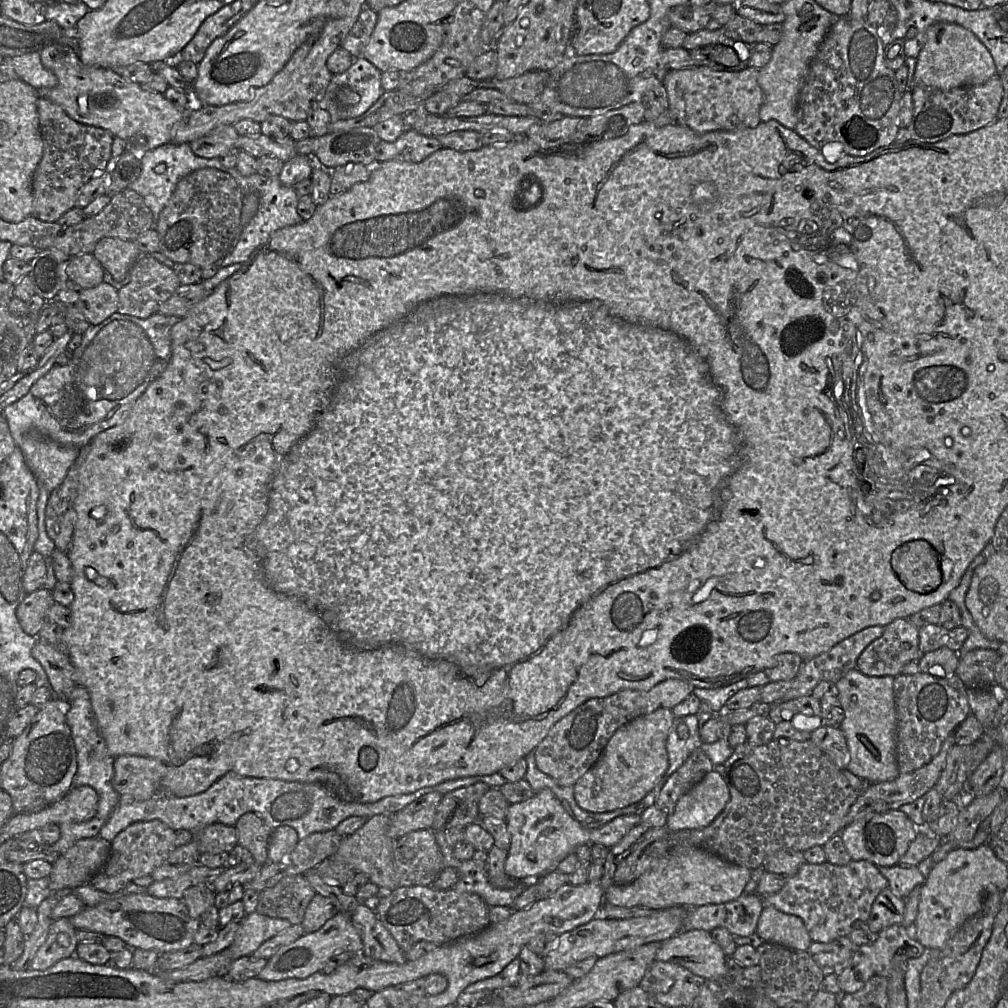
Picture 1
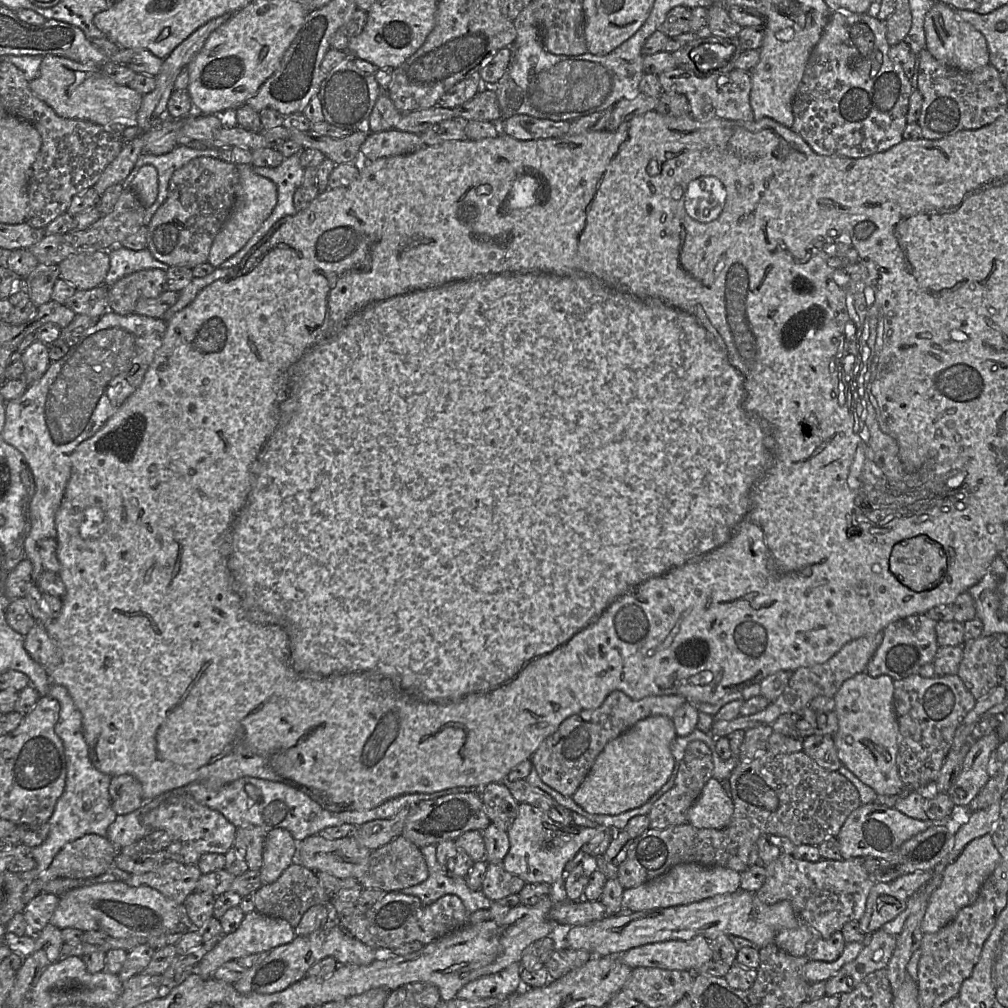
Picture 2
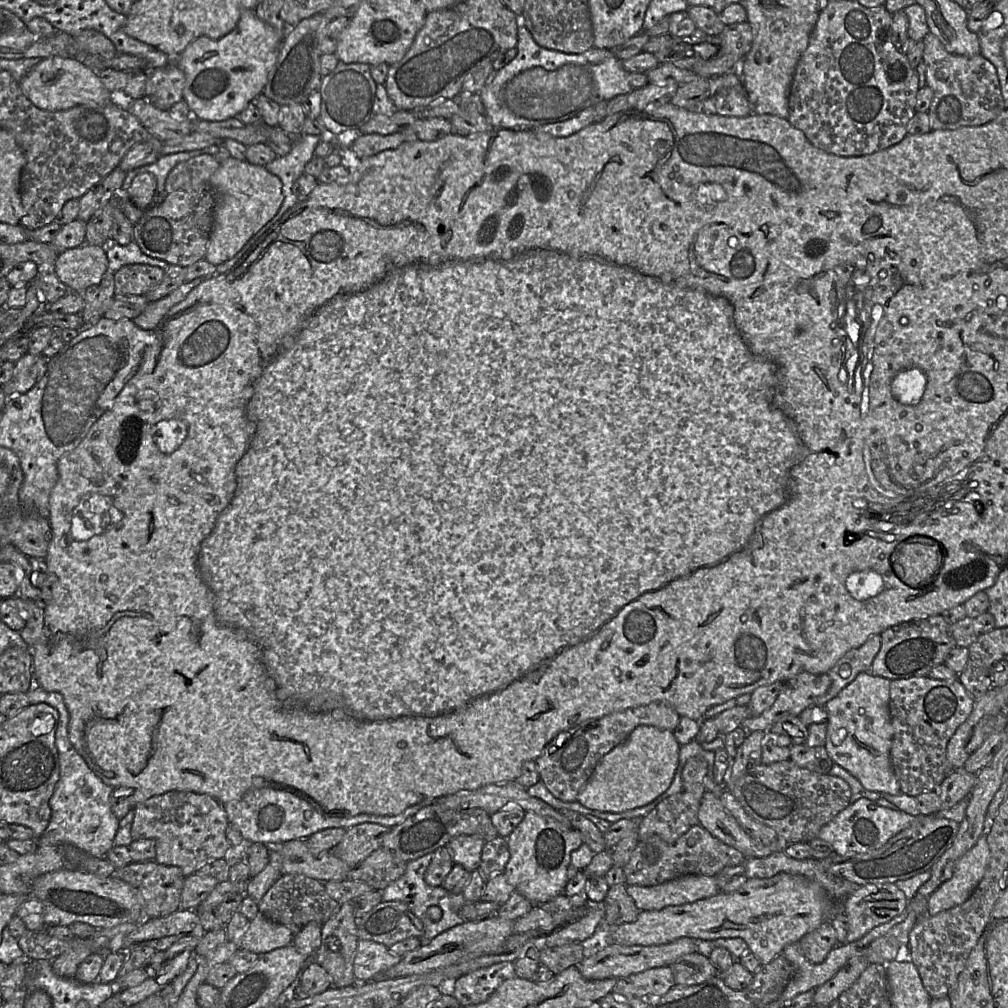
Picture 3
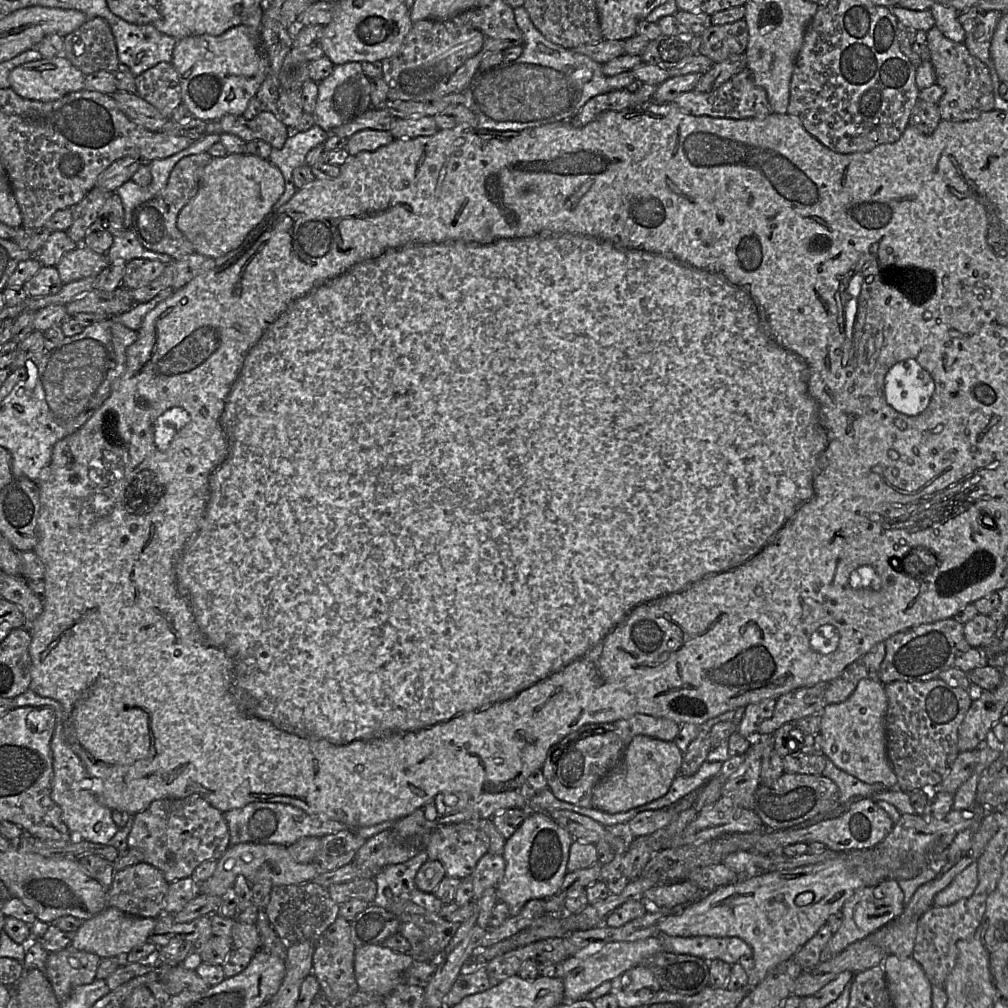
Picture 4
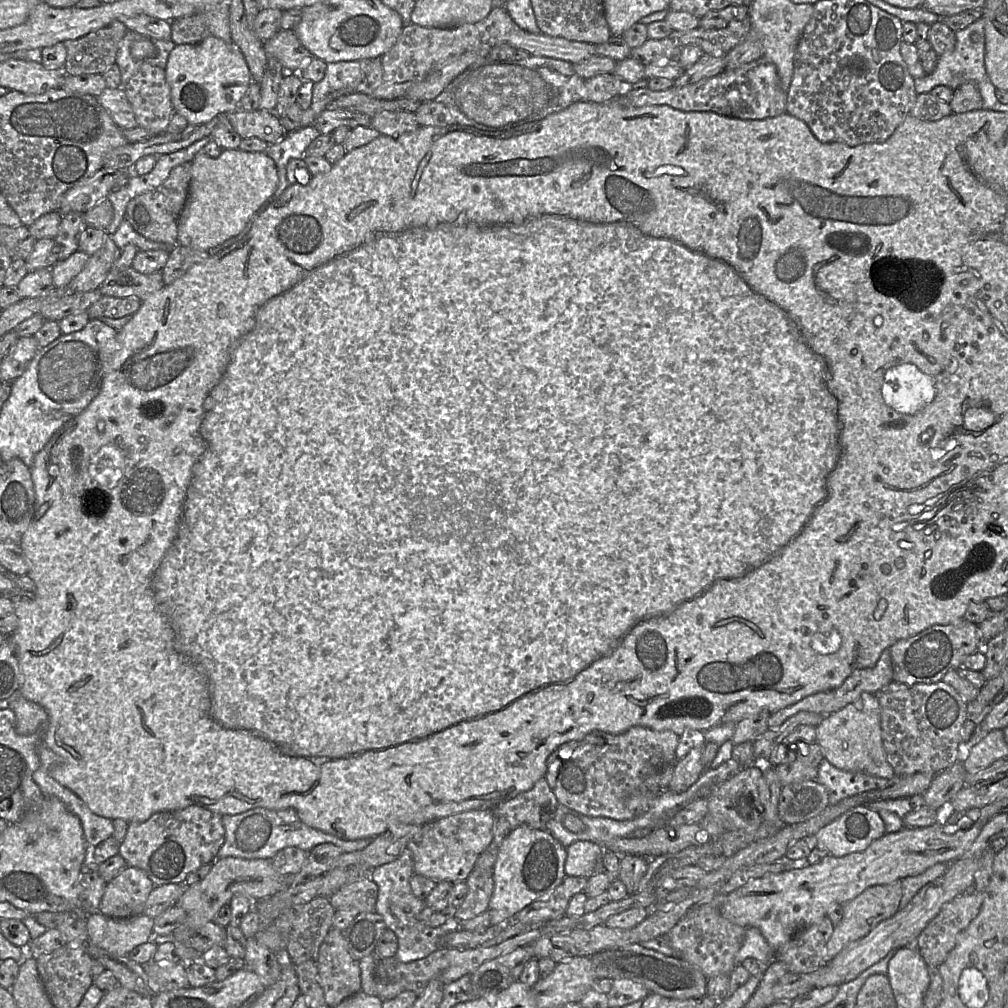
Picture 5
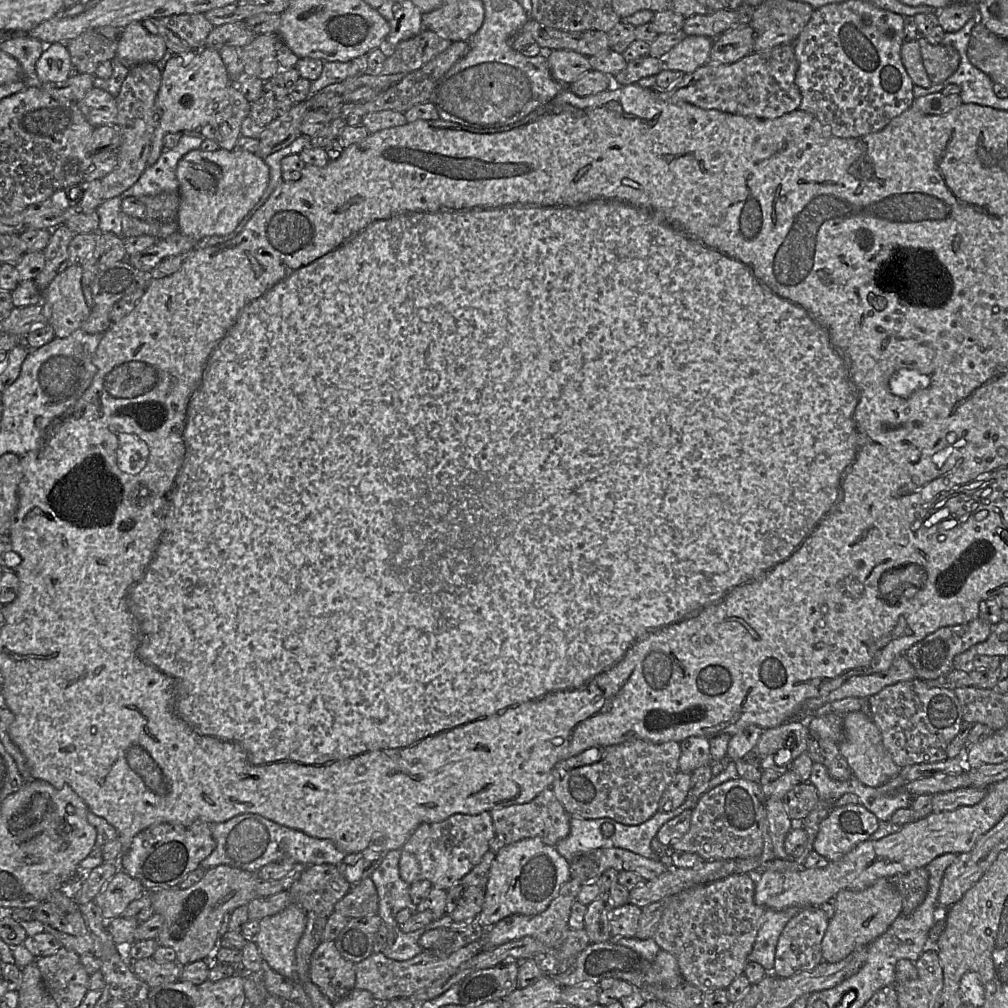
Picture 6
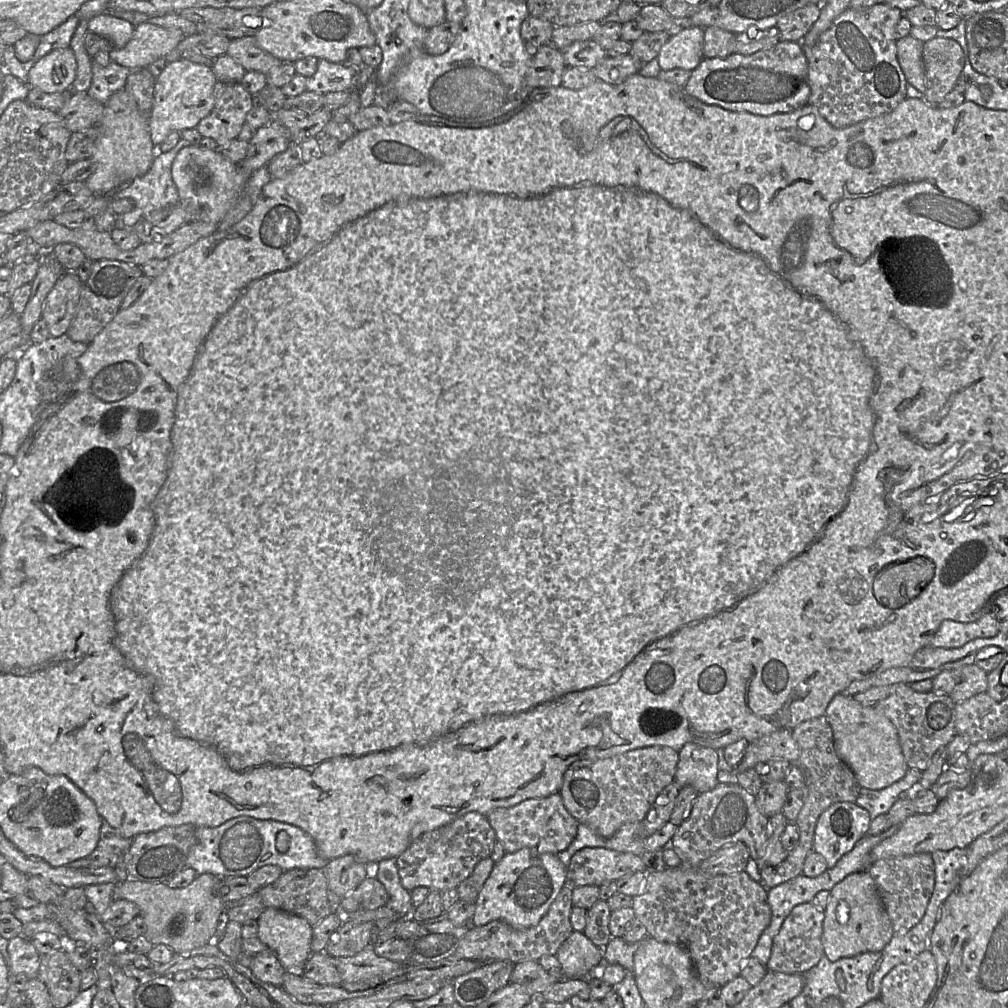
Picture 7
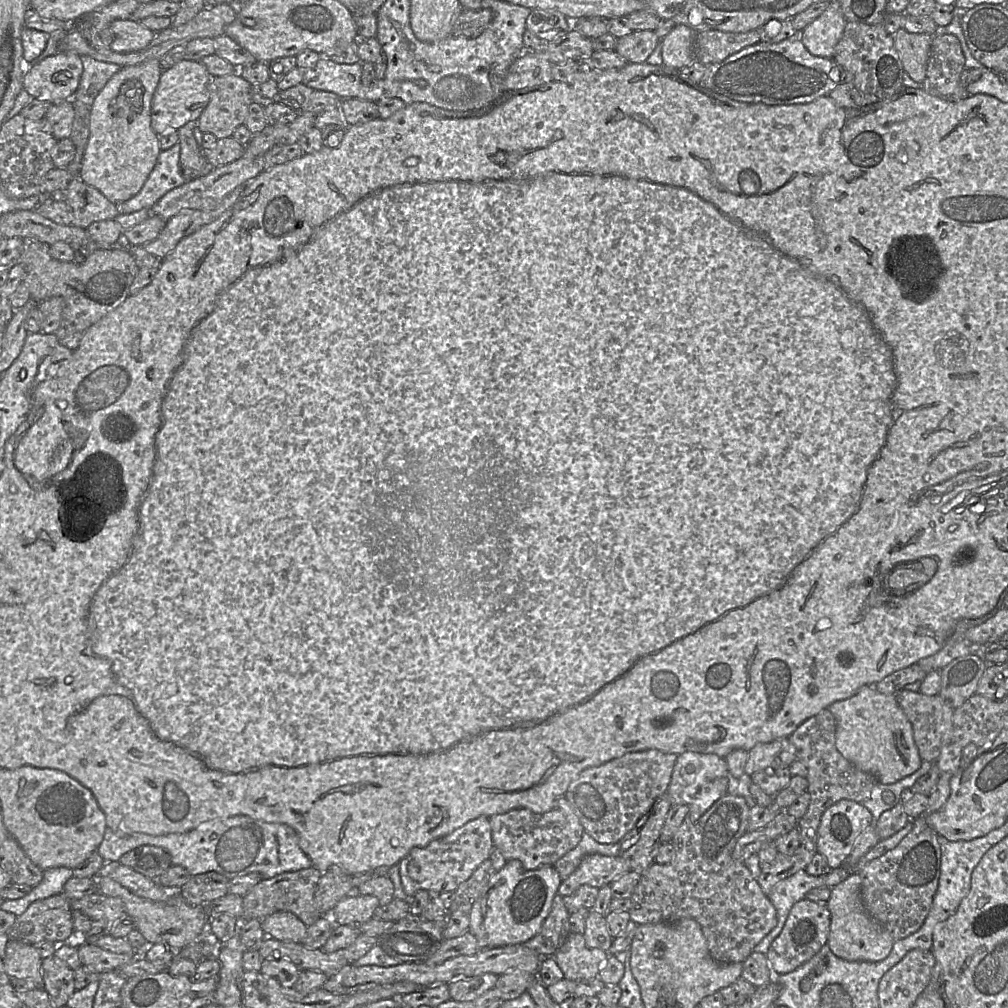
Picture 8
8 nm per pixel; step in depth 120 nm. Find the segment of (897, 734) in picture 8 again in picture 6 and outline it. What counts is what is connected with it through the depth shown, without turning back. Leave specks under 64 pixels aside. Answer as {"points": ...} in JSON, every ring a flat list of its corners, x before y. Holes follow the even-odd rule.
{"points":[[864,711,849,712,843,717,843,736,838,745,852,774,864,785,879,787,899,775,900,769,883,744,878,726]]}

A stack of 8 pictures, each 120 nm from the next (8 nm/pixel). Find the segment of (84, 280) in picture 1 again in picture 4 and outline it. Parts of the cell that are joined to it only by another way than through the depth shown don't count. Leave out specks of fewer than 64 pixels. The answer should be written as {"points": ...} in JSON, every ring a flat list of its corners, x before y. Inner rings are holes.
{"points":[[79,244,67,252,55,266,63,284,87,277,96,277,110,264,106,254,97,253]]}

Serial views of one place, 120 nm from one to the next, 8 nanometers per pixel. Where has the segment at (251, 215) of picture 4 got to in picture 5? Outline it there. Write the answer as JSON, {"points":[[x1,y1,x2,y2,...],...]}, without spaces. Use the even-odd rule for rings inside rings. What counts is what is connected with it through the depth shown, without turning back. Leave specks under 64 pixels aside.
{"points":[[223,149,217,158,212,158,200,151,191,161,189,194,178,218,178,244,194,250,208,251,247,229,245,237,252,222,272,201,278,183,276,164,265,152]]}

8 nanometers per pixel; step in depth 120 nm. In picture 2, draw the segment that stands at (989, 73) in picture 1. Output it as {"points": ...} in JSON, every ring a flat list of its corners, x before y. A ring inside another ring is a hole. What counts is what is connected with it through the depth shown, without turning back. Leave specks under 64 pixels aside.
{"points":[[935,2,924,20,926,49,938,61,962,71,972,72,989,64,989,49,984,36,962,20,954,9]]}

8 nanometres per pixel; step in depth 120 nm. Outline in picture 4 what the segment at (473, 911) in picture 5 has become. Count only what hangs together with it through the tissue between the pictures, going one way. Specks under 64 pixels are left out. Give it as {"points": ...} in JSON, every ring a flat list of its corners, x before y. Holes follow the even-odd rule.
{"points":[[487,852,477,863,470,879,473,884,472,901,477,901,489,887,496,887,505,871,503,855]]}

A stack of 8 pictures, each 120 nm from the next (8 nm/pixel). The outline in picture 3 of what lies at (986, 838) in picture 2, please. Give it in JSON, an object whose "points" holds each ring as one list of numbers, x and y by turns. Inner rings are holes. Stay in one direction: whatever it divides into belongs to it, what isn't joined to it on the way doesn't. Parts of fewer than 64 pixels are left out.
{"points":[[987,828,977,843,955,865,952,877,944,882,928,898,927,915,963,904,982,880,990,861,990,849,986,839]]}

